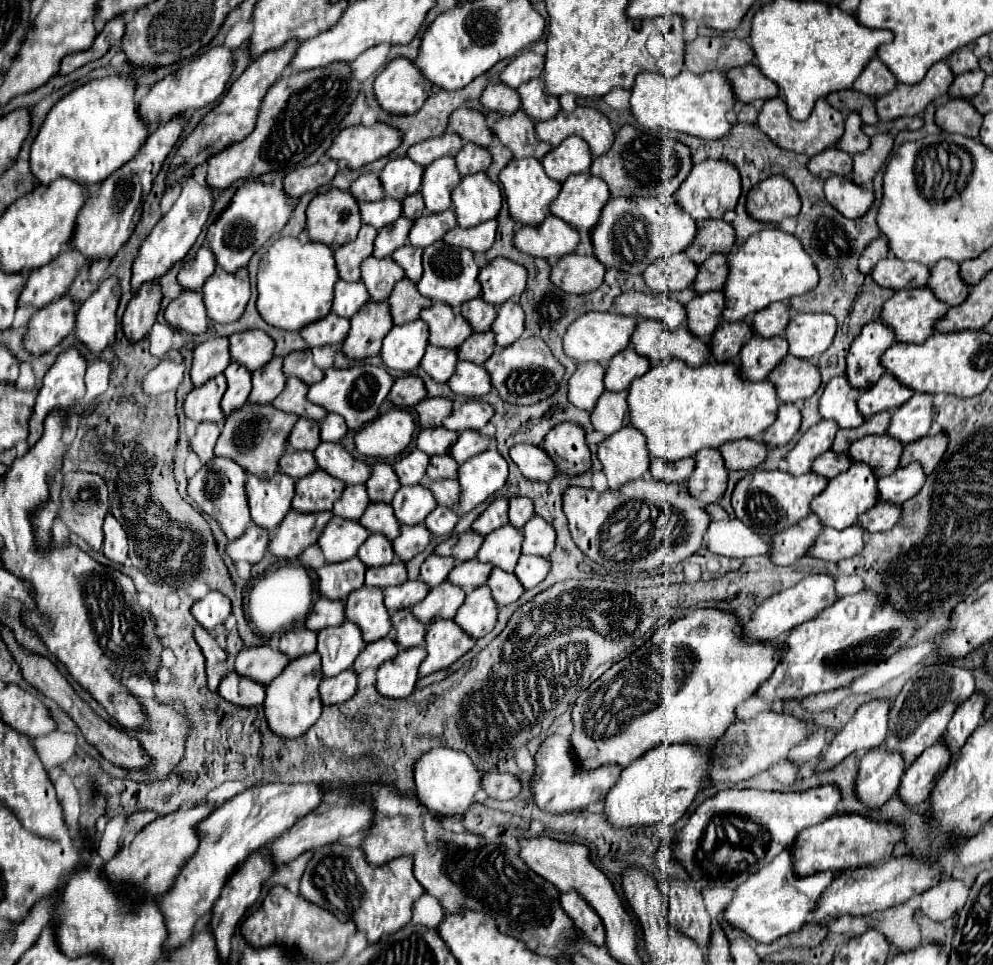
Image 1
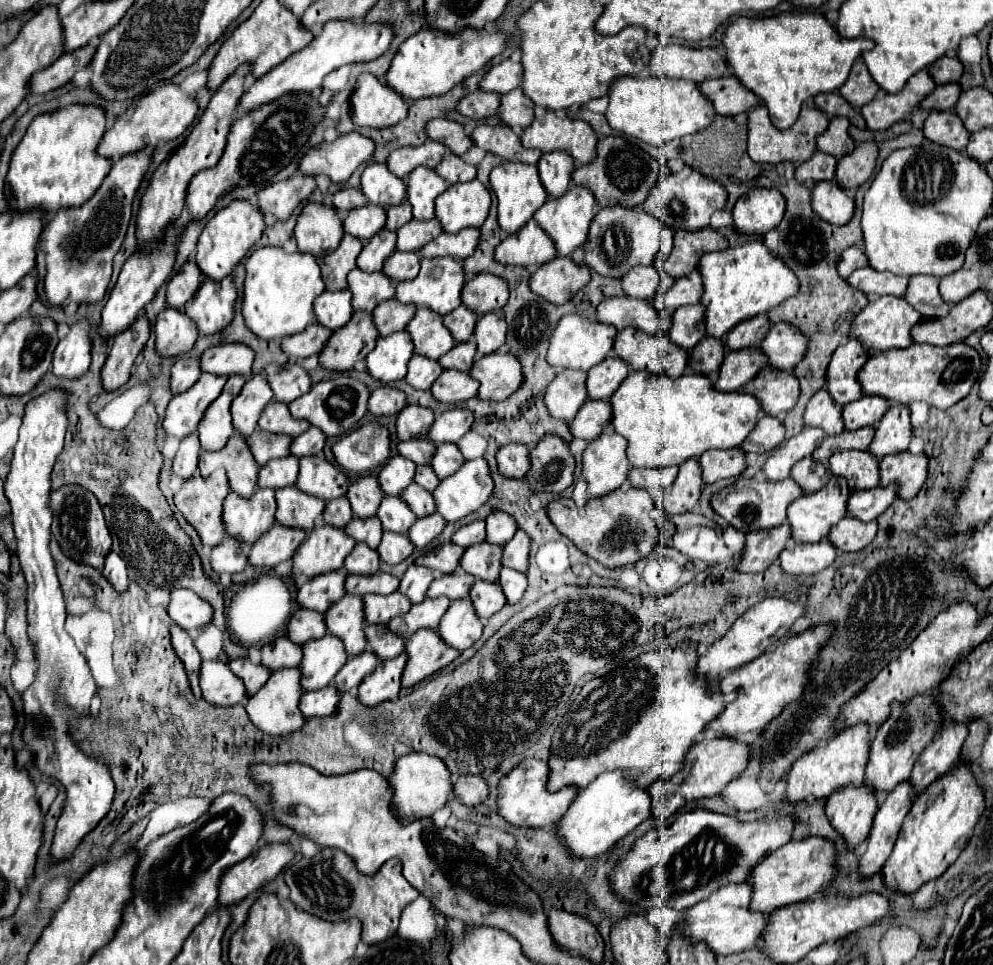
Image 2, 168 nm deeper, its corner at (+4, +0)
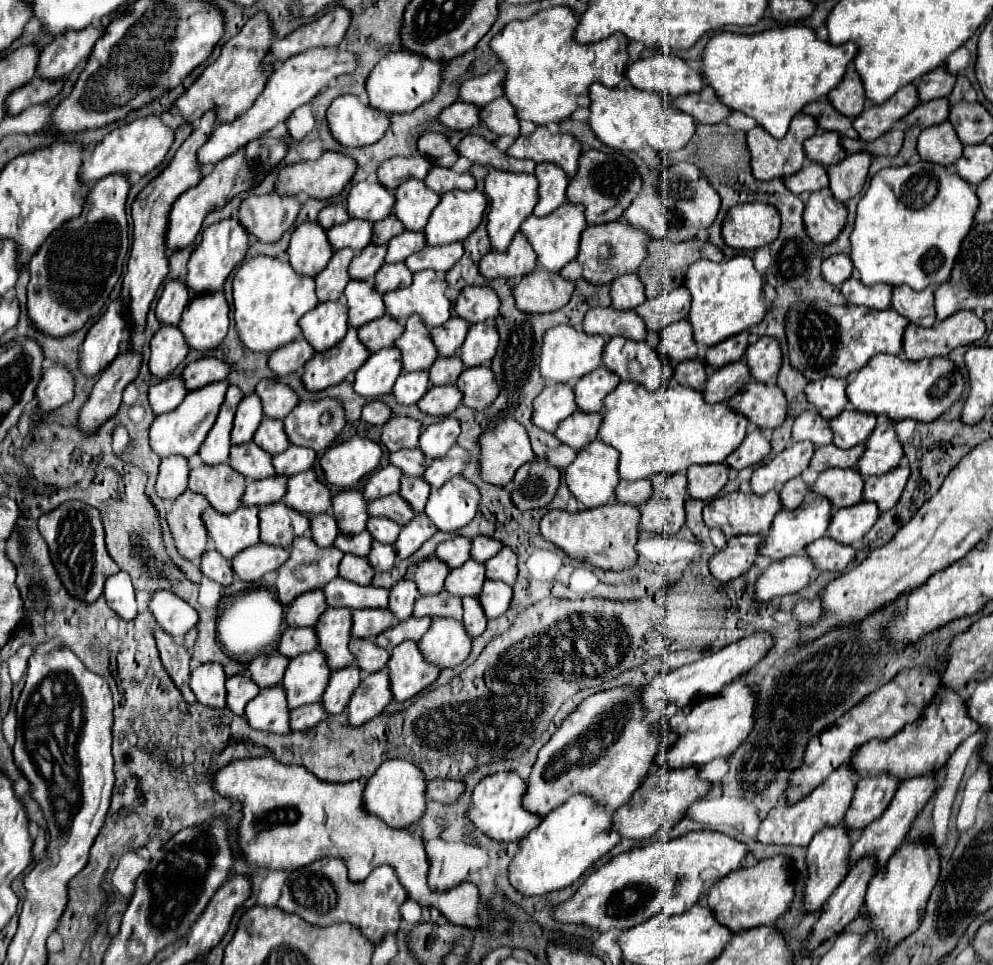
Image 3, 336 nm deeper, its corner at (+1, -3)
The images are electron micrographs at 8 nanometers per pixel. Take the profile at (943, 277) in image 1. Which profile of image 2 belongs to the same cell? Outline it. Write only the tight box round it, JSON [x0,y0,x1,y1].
[905,275,951,317]

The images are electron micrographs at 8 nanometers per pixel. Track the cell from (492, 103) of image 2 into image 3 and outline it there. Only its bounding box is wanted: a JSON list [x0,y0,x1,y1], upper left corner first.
[438,100,480,130]

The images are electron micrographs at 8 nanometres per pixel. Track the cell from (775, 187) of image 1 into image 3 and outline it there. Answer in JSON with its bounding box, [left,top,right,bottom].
[722,204,780,250]

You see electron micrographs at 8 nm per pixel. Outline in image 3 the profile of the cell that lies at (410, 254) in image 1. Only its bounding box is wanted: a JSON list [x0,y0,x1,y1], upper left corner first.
[374,262,412,294]

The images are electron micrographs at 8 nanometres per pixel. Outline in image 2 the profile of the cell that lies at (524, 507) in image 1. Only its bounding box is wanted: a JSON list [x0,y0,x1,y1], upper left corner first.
[487,511,519,545]

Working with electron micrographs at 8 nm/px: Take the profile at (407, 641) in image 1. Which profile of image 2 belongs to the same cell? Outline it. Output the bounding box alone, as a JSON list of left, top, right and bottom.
[365,625,405,659]

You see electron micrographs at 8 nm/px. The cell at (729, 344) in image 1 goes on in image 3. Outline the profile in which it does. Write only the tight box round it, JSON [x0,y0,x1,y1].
[674,360,706,390]

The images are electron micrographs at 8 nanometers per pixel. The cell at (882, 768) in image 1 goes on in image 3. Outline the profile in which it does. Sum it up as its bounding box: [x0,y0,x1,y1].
[804,824,852,914]

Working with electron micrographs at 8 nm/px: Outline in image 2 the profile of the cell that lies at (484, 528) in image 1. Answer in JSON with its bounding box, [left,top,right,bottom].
[451,519,485,547]

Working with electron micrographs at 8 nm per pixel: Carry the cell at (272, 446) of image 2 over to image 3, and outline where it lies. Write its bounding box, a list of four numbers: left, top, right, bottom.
[230,442,274,480]

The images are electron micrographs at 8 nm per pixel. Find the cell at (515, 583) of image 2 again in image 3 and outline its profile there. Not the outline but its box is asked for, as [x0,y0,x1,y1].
[478,580,512,618]

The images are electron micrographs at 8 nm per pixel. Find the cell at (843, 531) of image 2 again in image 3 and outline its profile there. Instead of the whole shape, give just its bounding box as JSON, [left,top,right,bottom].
[806,536,856,572]

